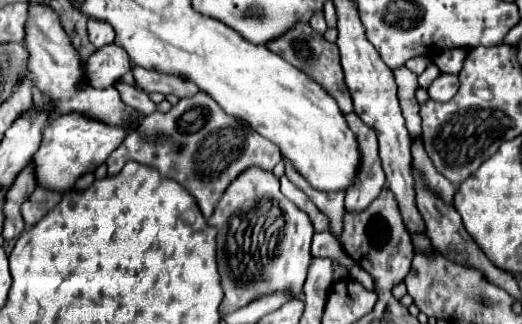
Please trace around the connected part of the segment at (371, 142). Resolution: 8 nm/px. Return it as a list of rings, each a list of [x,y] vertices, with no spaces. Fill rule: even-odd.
[[[347,113],[345,115],[349,127],[359,137],[359,147],[363,151],[363,167],[359,169],[359,175],[355,179],[355,187],[347,191],[345,195],[345,211],[347,213],[359,213],[363,207],[367,207],[385,187],[385,175],[379,163],[377,155],[377,135],[371,127],[367,127],[357,115]]]

